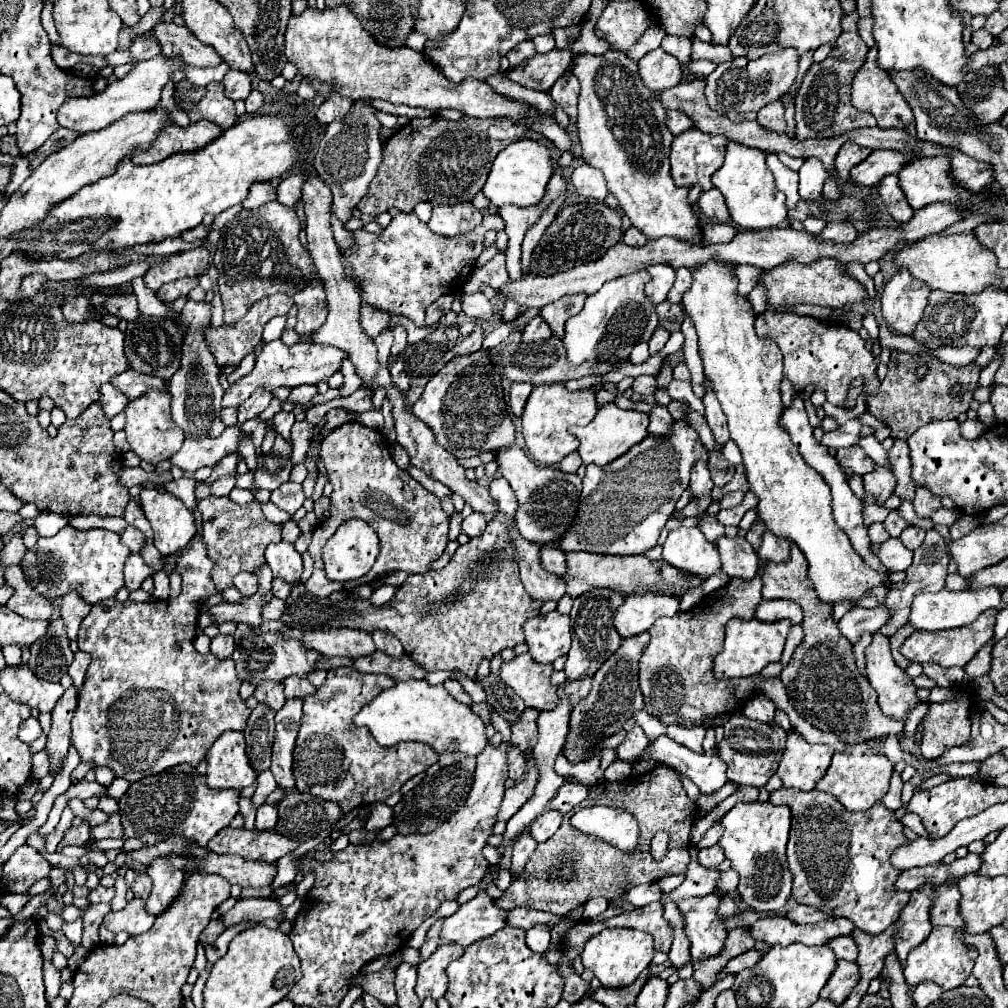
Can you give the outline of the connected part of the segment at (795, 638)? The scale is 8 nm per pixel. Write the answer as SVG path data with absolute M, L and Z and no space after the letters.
M795 624L795 626L789 630L787 644L785 644L785 650L783 650L783 658L781 658L781 664L783 664L783 666L787 666L787 662L789 662L791 654L793 654L793 650L801 644L801 640L803 640L803 628L801 628L801 624Z

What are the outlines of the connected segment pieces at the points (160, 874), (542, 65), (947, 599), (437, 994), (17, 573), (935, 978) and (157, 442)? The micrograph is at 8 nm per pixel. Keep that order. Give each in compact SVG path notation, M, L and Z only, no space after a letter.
M155 858L155 862L149 864L147 874L153 880L153 890L147 898L147 910L153 916L159 916L179 896L179 890L183 890L183 882L189 876L183 874L183 870L169 866L165 858Z
M569 48L565 50L551 50L549 54L535 54L527 62L519 64L517 68L511 68L507 72L507 78L539 92L549 92L549 88L555 84L559 76L565 74L565 70L571 66L573 54Z
M983 588L979 592L975 590L963 590L963 592L951 592L951 590L939 590L935 594L931 592L919 592L911 604L911 614L909 614L909 624L915 630L949 630L949 628L959 628L959 626L967 626L971 622L977 620L977 616L987 610L987 608L995 608L1001 610L1005 608L1005 604L1001 602L1001 590L999 588Z
M457 944L439 946L429 960L425 960L417 966L415 994L417 994L419 1000L425 1000L427 996L437 1000L447 992L447 982L449 980L447 980L445 968L449 966L449 962L453 962L461 954L463 954L463 948L457 946Z
M20 566L6 568L5 581L14 588L14 594L6 603L9 610L29 620L49 620L51 618L53 604L47 598L39 596L27 583Z
M949 926L933 928L929 938L909 952L907 964L903 970L905 980L909 986L917 986L921 980L931 980L931 982L937 982L943 990L953 990L961 984L965 984L965 980L971 976L975 958L977 958L975 948L965 946L953 928L949 928Z
M151 390L149 394L145 394L143 398L131 400L129 406L125 408L125 434L127 434L127 442L131 446L131 452L135 452L141 460L157 466L163 460L169 460L173 454L179 452L185 436L183 430L179 430L179 426L175 426L175 422L171 420L169 414L169 406L171 406L171 394L167 390Z

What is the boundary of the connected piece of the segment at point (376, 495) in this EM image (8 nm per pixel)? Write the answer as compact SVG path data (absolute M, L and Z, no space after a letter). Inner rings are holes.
M347 422L335 428L321 442L321 458L327 466L327 478L333 484L331 514L313 530L313 540L309 544L309 554L313 558L313 574L305 582L305 588L317 598L327 598L337 590L353 590L361 584L373 582L383 572L403 570L407 574L427 572L431 562L435 562L449 542L449 516L441 510L439 500L427 492L419 482L415 482L407 472L399 470L391 458L389 446L379 430L367 428L359 422ZM349 518L361 518L371 524L381 540L381 554L377 562L361 580L353 582L331 582L325 576L321 548L335 534L337 526Z

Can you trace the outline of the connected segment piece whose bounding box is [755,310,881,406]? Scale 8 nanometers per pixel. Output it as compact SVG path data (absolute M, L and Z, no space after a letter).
M763 312L755 320L755 328L761 336L769 336L777 342L783 352L783 376L789 378L797 390L805 390L809 384L827 392L827 400L835 406L843 406L849 390L849 382L863 376L863 398L875 394L879 380L875 378L875 358L865 348L865 340L851 328L843 324L825 324L811 316L797 314L775 314Z

